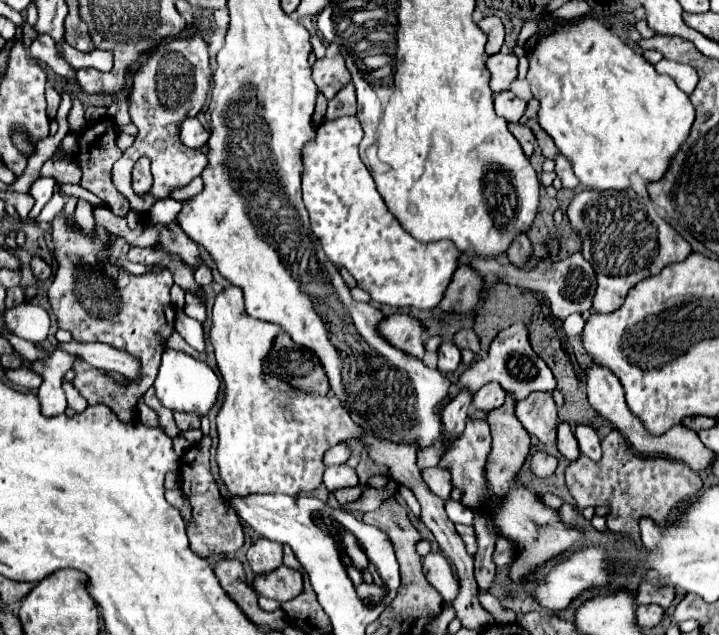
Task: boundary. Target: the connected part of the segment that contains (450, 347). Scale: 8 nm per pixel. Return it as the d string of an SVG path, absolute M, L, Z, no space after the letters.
M442 342L438 348L438 370L448 374L460 366L460 350L454 342Z

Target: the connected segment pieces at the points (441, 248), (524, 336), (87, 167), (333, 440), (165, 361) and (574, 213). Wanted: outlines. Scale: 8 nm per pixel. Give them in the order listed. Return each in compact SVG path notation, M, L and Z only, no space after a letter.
M342 116L324 120L316 130L316 140L304 146L302 192L312 232L320 238L326 256L336 266L346 268L358 286L370 292L372 300L394 308L414 306L432 310L440 304L462 254L450 240L426 244L414 240L402 228L378 194L370 170L358 156L362 136L358 118Z
M522 322L502 330L494 342L490 344L490 352L486 358L472 362L462 376L458 378L458 390L468 390L470 394L476 394L480 386L488 384L488 382L500 382L502 388L514 398L514 400L524 400L528 394L532 392L550 392L556 388L556 380L550 372L550 368L546 366L546 362L532 350L530 340L528 340L528 330Z
M100 120L100 122L94 122L82 136L80 136L80 150L78 150L78 164L82 166L82 188L94 192L98 198L102 198L110 210L118 216L126 216L128 210L130 210L130 204L128 200L116 190L116 186L112 184L112 166L114 162L122 156L122 150L116 146L116 128L110 120Z
M228 286L216 296L212 310L210 342L214 346L214 356L218 370L224 380L224 402L218 410L216 426L220 434L218 444L218 466L220 476L230 494L288 494L298 496L302 492L312 492L322 484L324 474L324 452L340 442L358 442L366 436L366 430L358 426L340 400L334 394L312 396L294 390L286 380L272 376L264 368L264 360L274 346L274 338L280 334L278 324L268 324L264 320L252 320L244 310L244 294L236 286Z
M168 348L162 354L162 362L160 362L160 370L158 370L154 388L156 388L156 396L162 402L162 406L166 406L170 410L194 412L198 416L204 416L216 404L220 380L216 378L214 370L206 362L196 360L196 358L192 358L192 356L184 354L184 352Z
M584 190L574 196L568 206L568 220L582 238L582 256L592 264L598 278L594 310L608 314L622 306L628 290L662 268L686 260L692 252L690 244L662 220L646 196L628 190Z

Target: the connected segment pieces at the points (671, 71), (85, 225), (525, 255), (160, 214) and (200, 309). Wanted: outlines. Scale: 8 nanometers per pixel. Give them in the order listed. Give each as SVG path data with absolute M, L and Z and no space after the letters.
M660 60L660 62L656 64L656 70L658 70L660 74L668 74L668 76L676 82L676 86L678 86L682 92L686 92L686 94L690 94L690 92L696 88L696 84L698 84L698 74L696 74L696 70L694 70L692 66L688 66L688 64Z
M78 200L74 213L75 221L86 236L91 236L96 231L92 210L93 206L89 202Z
M520 234L516 236L516 240L512 240L512 244L508 246L508 258L512 264L516 264L518 268L526 264L526 260L532 256L532 246L530 246L530 240L526 234Z
M172 198L156 200L156 204L146 214L146 224L170 224L176 220L176 214L180 212L180 208L182 204Z
M186 292L186 306L184 306L184 312L186 312L190 318L196 318L196 320L200 320L200 322L206 320L204 302L202 302L194 292Z

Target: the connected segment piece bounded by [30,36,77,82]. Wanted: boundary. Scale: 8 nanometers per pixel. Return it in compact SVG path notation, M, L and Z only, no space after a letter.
M38 36L30 46L30 56L37 61L48 64L56 74L70 82L76 82L76 70L72 70L62 58L56 56L54 40L50 36Z

